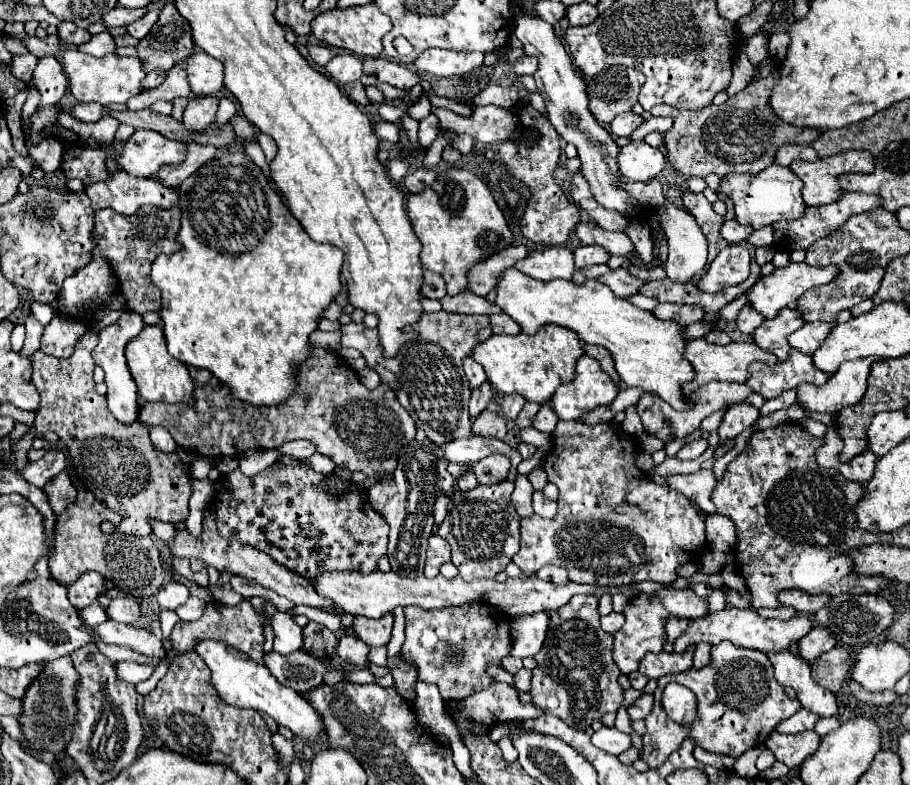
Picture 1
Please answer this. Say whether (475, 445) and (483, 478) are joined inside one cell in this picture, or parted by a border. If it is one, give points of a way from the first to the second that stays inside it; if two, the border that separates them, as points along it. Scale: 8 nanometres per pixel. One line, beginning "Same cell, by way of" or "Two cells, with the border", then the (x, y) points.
Two cells, with the border (470, 469), (471, 465), (492, 454), (508, 456), (511, 460), (511, 467)

